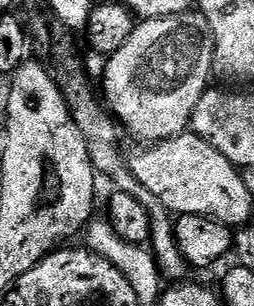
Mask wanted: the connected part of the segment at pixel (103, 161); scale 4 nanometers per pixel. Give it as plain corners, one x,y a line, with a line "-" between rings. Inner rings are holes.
57,27
54,36
54,52
55,60
60,64
60,68
64,74
65,82
64,94
68,102
69,110
72,114
73,121
79,127
84,137
85,145
88,146
89,160
93,164
94,171
97,175
108,176
110,178
124,178
116,184
117,191
130,194
136,199
140,205
144,206
149,214
150,220
150,249
157,259
158,269
161,270
163,277
170,282
183,281
190,272
189,264
184,259
176,242
174,232
174,220
171,213
163,206
156,194
149,193
136,178
128,172
125,155
122,156
120,146
118,144
118,132
115,121
111,113
103,108
101,101
94,96
88,78
76,58
76,50
74,48
73,36
67,29
-
128,172
128,173
127,173

